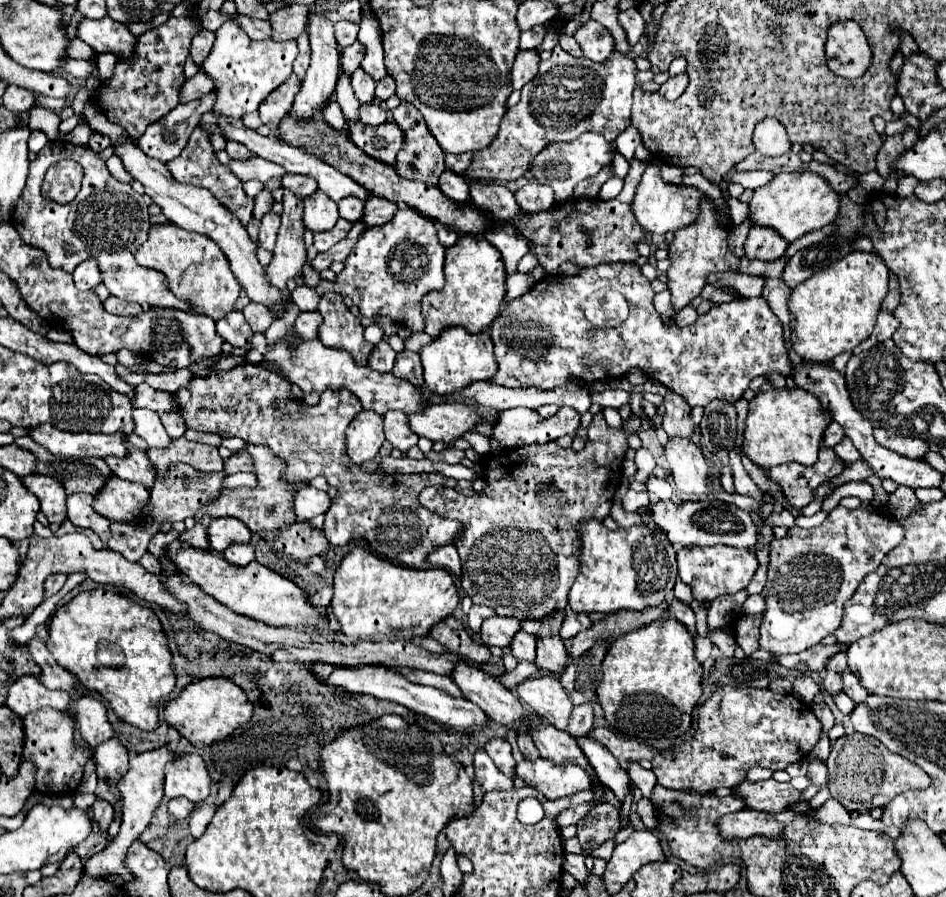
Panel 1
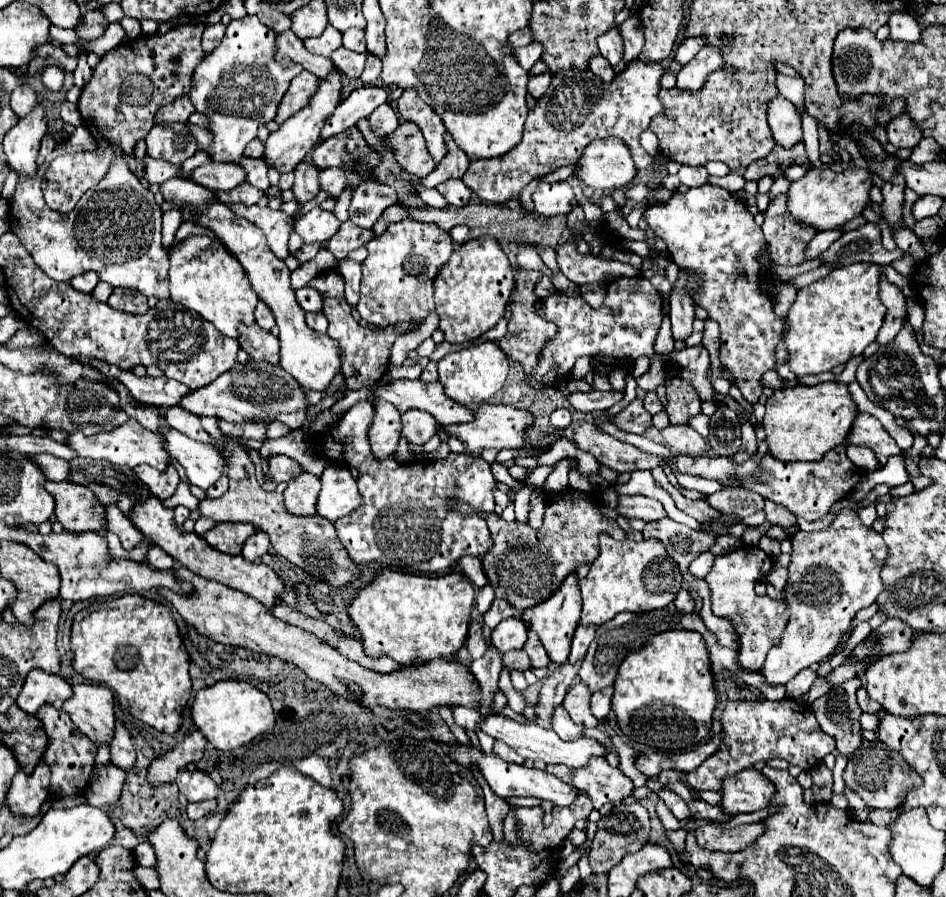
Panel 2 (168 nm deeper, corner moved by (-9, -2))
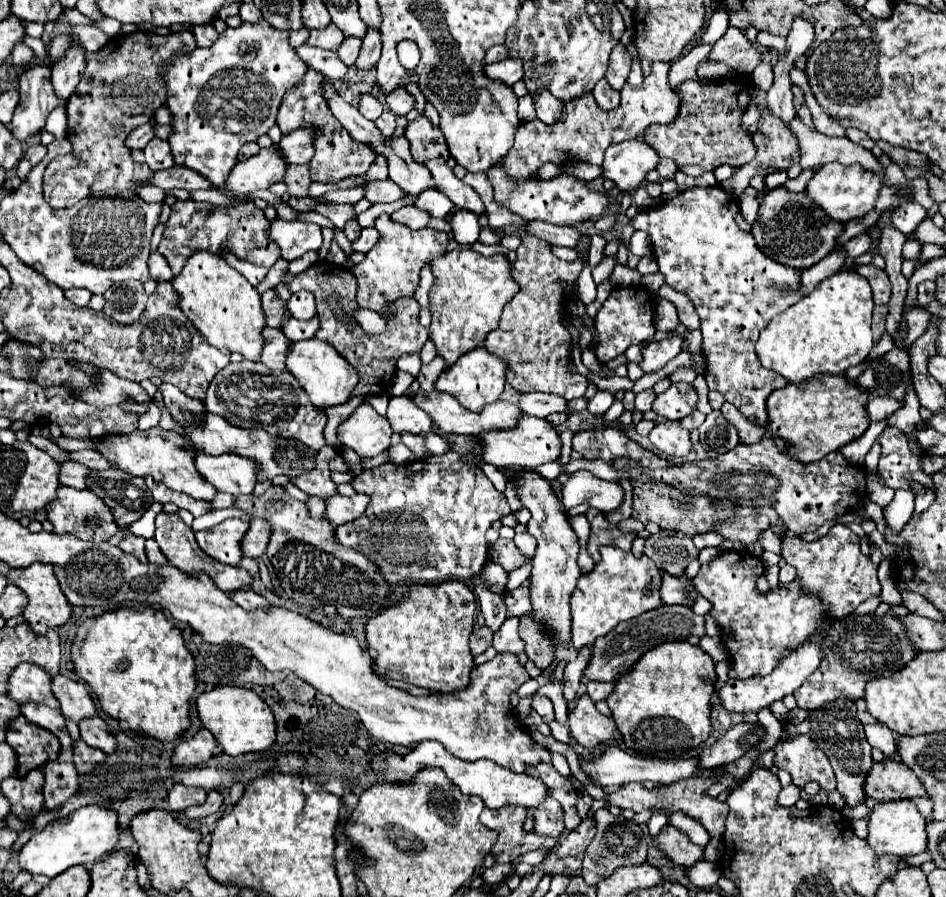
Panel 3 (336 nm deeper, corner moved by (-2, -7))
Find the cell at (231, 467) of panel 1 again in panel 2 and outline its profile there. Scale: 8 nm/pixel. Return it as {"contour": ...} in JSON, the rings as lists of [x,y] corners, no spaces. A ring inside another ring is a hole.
{"contour":[[[278,454],[278,456],[270,458],[268,474],[272,474],[274,482],[288,482],[294,474],[300,474],[300,472],[304,472],[304,468],[296,460],[292,460],[288,456]]]}

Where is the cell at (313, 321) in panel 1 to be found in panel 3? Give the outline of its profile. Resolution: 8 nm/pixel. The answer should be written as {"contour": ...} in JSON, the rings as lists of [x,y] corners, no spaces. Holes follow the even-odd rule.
{"contour":[[[289,319],[289,323],[283,327],[283,333],[287,339],[311,339],[315,337],[319,329],[319,319],[307,319],[307,321],[299,321],[299,319]]]}

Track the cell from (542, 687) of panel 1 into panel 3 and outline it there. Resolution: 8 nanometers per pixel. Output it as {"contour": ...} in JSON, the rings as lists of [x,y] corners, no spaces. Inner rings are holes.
{"contour":[[[585,693],[577,699],[575,707],[569,711],[569,731],[571,737],[583,745],[583,747],[601,747],[605,743],[609,743],[615,735],[615,723],[611,717],[601,715],[591,697]]]}

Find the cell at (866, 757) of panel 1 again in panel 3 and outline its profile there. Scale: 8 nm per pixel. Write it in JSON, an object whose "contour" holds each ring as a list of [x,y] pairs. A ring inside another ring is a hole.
{"contour":[[[885,759],[881,763],[873,763],[865,779],[865,795],[877,803],[909,799],[909,797],[925,797],[925,787],[901,761]]]}

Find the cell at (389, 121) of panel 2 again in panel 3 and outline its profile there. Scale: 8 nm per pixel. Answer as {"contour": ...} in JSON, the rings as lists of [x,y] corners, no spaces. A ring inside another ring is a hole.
{"contour":[[[363,95],[363,97],[361,97],[361,107],[359,107],[359,111],[361,111],[367,119],[375,121],[375,119],[381,117],[383,105],[381,105],[373,95]]]}

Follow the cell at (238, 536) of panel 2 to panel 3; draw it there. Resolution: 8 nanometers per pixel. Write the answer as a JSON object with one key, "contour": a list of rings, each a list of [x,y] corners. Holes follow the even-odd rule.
{"contour":[[[227,519],[211,529],[195,533],[199,547],[213,559],[225,565],[239,565],[243,553],[239,547],[239,539],[245,535],[249,521],[243,519]]]}

